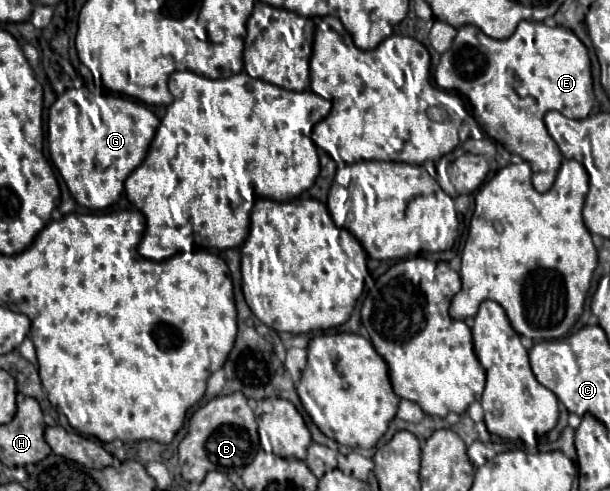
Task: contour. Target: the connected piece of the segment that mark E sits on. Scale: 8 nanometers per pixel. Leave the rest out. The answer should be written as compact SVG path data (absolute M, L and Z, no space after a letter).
M524 20L506 40L488 38L476 26L462 26L452 50L442 54L434 80L444 90L464 94L486 134L532 166L532 184L538 192L550 190L562 162L562 154L546 129L544 114L558 110L566 118L586 118L594 106L586 46L572 30L550 28L542 22Z

